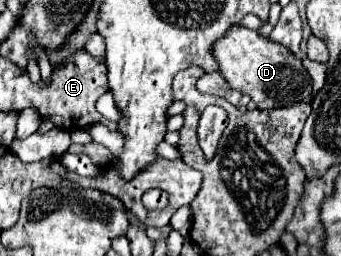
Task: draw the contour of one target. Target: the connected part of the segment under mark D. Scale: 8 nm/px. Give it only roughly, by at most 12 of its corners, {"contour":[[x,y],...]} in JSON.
{"contour":[[242,26],[214,44],[220,74],[260,110],[312,100],[286,46]]}

